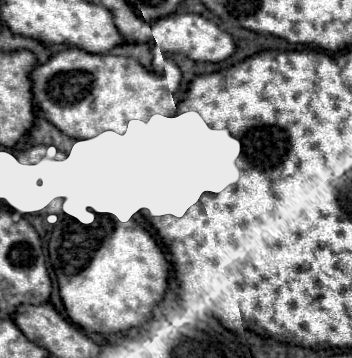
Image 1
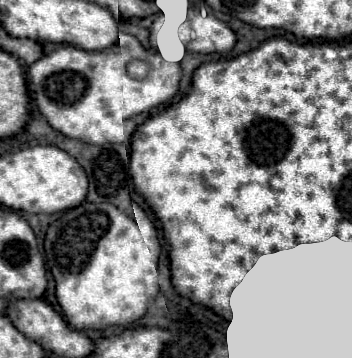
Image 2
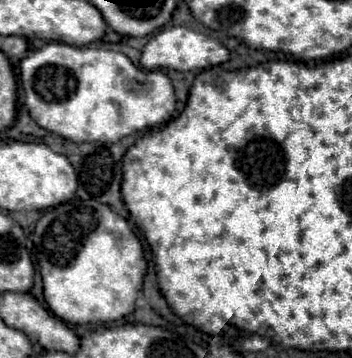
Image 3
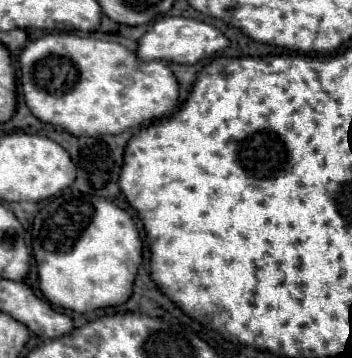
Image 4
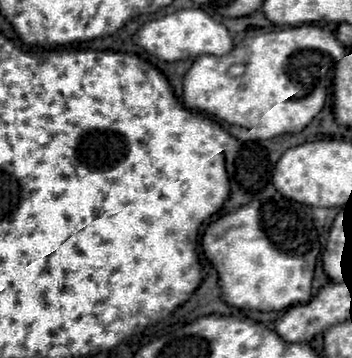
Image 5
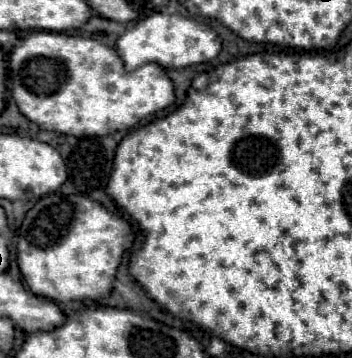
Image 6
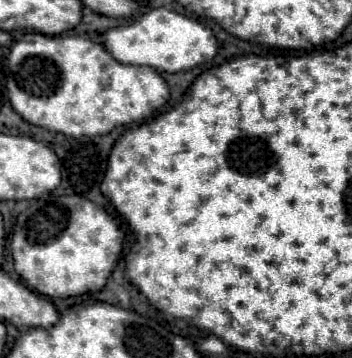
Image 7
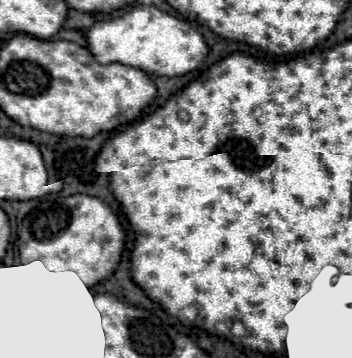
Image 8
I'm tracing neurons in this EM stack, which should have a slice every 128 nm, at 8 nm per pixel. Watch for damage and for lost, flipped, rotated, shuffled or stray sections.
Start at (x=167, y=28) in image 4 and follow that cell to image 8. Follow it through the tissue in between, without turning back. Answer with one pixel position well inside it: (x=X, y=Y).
(x=147, y=39)

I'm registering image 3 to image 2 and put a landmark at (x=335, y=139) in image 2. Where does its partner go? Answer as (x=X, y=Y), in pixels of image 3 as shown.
(x=340, y=142)

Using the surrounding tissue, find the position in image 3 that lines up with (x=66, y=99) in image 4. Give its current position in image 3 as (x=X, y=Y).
(x=62, y=107)

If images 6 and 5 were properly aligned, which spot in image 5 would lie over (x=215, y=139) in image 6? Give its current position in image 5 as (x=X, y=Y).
(x=144, y=134)

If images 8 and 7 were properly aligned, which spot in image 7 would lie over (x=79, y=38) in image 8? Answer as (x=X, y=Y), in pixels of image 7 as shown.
(x=87, y=36)

